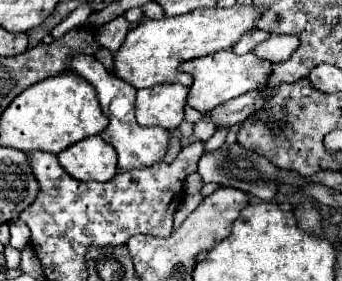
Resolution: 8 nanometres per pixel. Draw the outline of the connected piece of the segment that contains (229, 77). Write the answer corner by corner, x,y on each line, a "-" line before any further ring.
219,51
219,53
207,55
207,57
185,61
179,67
179,71
185,71
193,77
193,85
187,95
187,105
191,105
193,109
197,109
201,113
207,113
211,109
215,109
215,105
235,99
247,91
263,89
267,83
267,77
271,73
271,63
259,61
259,57
255,57
253,53
247,53
241,57
241,55
235,55
233,51

